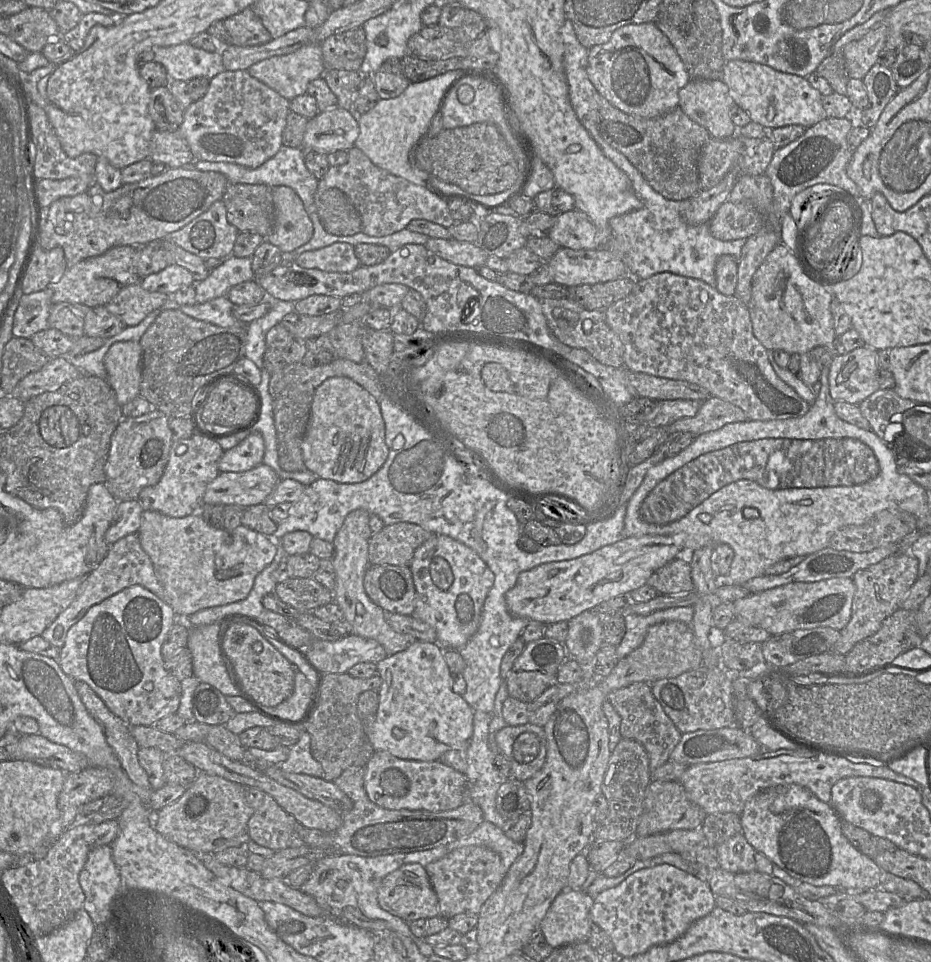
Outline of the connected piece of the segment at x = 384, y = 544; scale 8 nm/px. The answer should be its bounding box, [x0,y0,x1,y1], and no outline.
[369,523,432,567]

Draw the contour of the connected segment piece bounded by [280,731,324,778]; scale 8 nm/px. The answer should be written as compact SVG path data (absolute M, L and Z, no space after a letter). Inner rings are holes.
M303 731L297 743L289 748L289 756L280 764L281 768L290 773L324 778L324 770L321 764L311 754L310 743L310 734Z

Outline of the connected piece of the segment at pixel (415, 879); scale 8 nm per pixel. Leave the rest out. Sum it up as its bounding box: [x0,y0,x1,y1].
[377,863,439,923]

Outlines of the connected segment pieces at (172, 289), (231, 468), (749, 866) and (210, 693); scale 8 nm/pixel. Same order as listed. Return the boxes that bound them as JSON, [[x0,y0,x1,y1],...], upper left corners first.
[[140,264,194,296],[219,430,265,472],[716,833,756,873],[192,683,236,725]]

